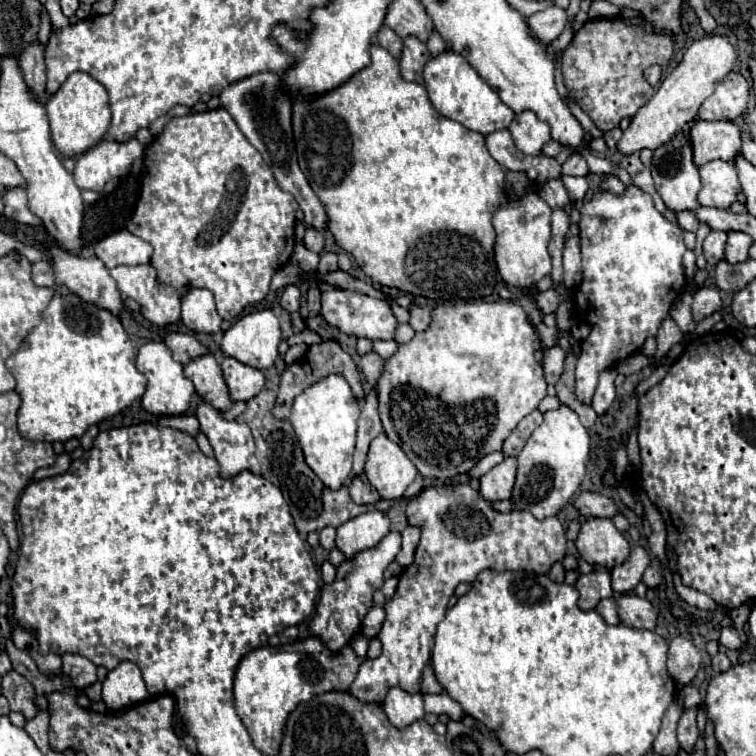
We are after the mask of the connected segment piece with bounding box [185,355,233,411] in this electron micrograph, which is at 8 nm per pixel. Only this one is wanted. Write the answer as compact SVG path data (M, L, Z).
M203 355L187 363L185 375L193 381L197 395L209 401L217 411L229 411L233 407L221 367L213 355Z

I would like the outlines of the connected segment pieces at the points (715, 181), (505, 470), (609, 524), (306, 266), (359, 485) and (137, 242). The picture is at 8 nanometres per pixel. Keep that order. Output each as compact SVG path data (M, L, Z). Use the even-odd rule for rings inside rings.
M709 161L699 167L703 189L699 191L699 203L705 207L729 209L741 193L741 183L733 163Z
M505 457L503 463L499 463L481 477L481 487L479 487L481 495L487 501L511 499L511 491L515 485L515 471L517 471L517 459Z
M587 519L581 525L579 537L575 541L579 555L591 563L601 565L605 569L613 569L621 565L629 557L629 543L617 531L611 519Z
M297 243L291 261L297 263L303 271L315 271L317 263L319 263L319 255L313 253L313 251L309 251L309 249L305 249L303 243Z
M359 473L355 475L351 481L349 481L349 491L351 491L351 499L359 505L375 505L381 497L379 493L365 481L365 473Z
M123 229L109 235L107 239L101 239L97 243L95 255L107 265L107 269L113 269L117 265L143 265L151 261L153 247Z

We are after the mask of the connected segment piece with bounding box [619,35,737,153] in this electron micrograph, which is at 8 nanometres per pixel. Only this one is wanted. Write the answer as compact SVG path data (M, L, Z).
M707 35L699 41L695 41L683 55L683 61L675 67L673 73L667 75L667 79L659 85L651 101L637 111L631 125L623 131L623 137L619 141L621 153L635 153L645 147L657 149L659 145L667 143L675 133L681 131L681 127L691 121L705 101L717 87L717 83L733 69L737 59L735 47L729 43L723 35Z

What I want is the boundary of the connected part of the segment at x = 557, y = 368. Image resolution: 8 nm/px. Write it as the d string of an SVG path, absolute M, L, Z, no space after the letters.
M559 345L545 351L543 369L545 369L545 381L547 383L557 383L559 375L563 373L563 357L565 357L565 353L563 353L563 349Z

